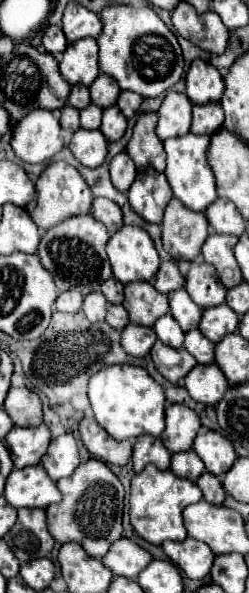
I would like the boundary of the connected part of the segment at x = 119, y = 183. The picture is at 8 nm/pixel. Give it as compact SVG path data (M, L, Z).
M126 152L112 158L112 162L110 162L110 178L112 178L112 184L124 194L132 186L134 178L136 178L136 166L134 166L132 158Z

